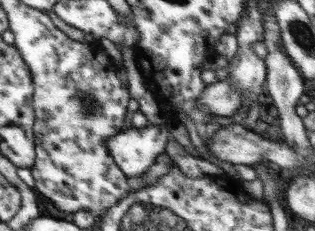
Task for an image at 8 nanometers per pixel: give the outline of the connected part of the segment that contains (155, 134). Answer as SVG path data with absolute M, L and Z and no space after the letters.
M149 124L147 127L125 129L118 136L109 139L107 146L117 162L129 177L143 176L155 163L159 154L165 153L169 134L161 126Z

